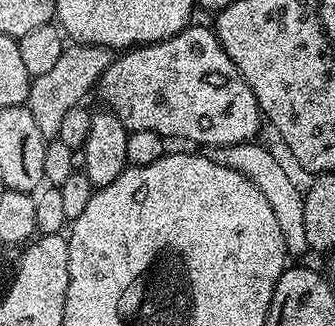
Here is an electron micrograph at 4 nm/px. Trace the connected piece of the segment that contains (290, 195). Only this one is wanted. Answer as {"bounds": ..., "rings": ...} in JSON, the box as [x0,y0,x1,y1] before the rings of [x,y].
{"bounds":[207,141,306,256],"rings":[[[250,141],[239,145],[227,145],[226,147],[211,147],[208,148],[207,154],[211,161],[215,161],[227,169],[235,169],[242,175],[248,175],[255,186],[263,193],[263,197],[267,197],[267,205],[271,205],[271,213],[275,213],[275,221],[279,221],[279,229],[283,233],[286,252],[290,256],[306,253],[302,188],[297,188],[289,180],[284,165],[277,163],[276,157],[261,144],[261,141]]]}

